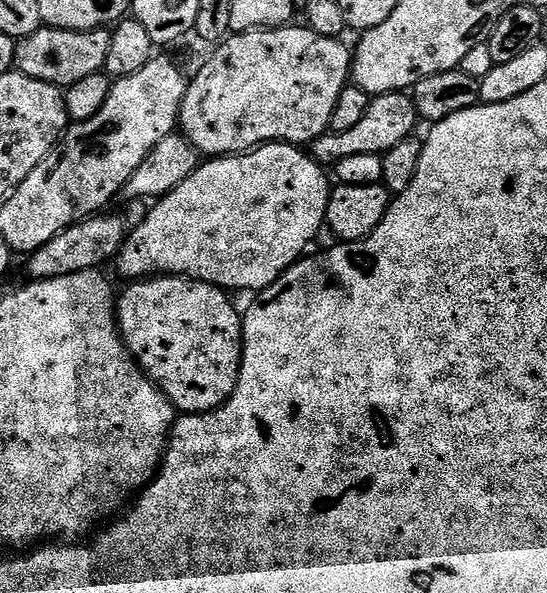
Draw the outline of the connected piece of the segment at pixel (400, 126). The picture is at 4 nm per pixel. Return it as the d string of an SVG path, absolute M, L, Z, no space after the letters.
M390 92L384 96L374 97L361 122L353 126L353 130L344 132L326 131L323 135L311 141L309 154L314 160L324 166L333 166L341 162L341 158L350 158L353 154L377 154L393 150L397 142L405 142L416 135L415 124L420 123L419 112L415 109L414 99L407 92Z

